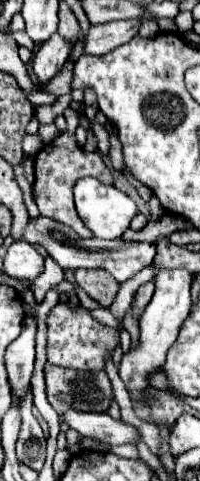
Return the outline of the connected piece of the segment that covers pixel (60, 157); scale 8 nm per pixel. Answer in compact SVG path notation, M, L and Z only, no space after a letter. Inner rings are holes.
M69 108L63 116L67 120L67 132L59 134L53 142L45 144L41 148L41 152L37 154L37 160L35 160L35 196L37 196L37 206L39 206L41 216L47 216L51 220L57 220L61 224L71 226L81 238L91 238L93 236L91 230L77 216L77 210L75 210L75 204L73 204L73 186L75 186L75 182L79 178L85 178L85 176L99 178L101 182L113 182L113 176L111 176L111 170L105 166L101 156L87 156L77 146L77 142L73 138L73 132L79 126L79 114Z

